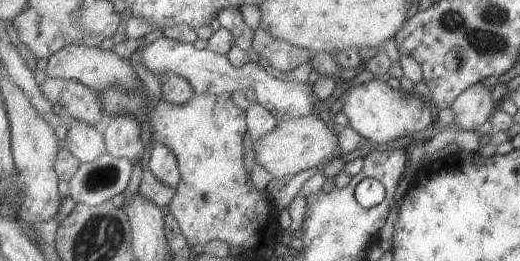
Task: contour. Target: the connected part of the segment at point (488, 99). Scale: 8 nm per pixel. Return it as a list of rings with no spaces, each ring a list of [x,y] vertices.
[[[479,82],[458,95],[451,108],[454,112],[454,123],[462,131],[474,131],[490,120],[498,109],[498,102],[492,99],[491,89]]]

